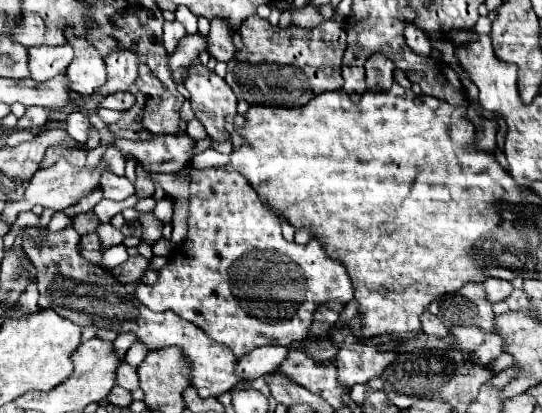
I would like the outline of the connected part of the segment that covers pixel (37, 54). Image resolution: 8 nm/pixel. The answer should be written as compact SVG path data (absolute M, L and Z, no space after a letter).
M61 45L61 47L29 47L29 77L37 81L47 81L63 75L73 61L73 47Z

